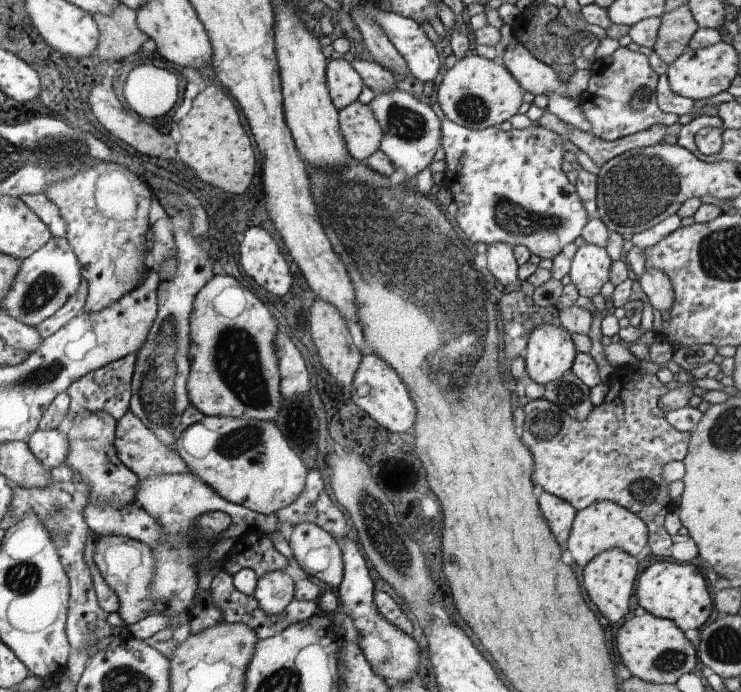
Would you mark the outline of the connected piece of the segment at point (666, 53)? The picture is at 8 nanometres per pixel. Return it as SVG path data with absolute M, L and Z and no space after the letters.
M688 5L674 8L661 17L661 26L653 50L662 61L670 65L688 50L688 42L698 30L698 24Z

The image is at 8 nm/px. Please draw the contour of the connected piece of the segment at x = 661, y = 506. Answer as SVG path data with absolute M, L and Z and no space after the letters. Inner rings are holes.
M632 365L621 368L618 379L609 382L605 402L594 407L582 422L571 418L562 407L548 399L526 404L522 438L528 442L534 456L532 480L548 494L570 502L577 512L610 500L639 515L650 531L648 548L652 555L667 559L672 540L664 530L664 516L670 512L670 496L662 470L666 464L687 457L686 446L690 446L691 433L672 427L659 408L660 398L668 392L666 384L654 374L642 374L640 378L641 368L632 368ZM628 374L634 374L630 380L636 382L626 382ZM624 384L632 384L628 386L628 398Z

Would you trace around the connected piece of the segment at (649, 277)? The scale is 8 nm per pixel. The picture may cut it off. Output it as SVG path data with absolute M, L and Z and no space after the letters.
M645 268L640 280L642 290L646 294L646 301L654 310L663 312L671 310L675 293L672 288L671 279L666 274L653 268Z

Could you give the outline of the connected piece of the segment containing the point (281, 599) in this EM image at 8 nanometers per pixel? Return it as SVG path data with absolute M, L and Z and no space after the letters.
M276 569L257 579L253 596L272 622L280 622L287 617L287 608L295 598L295 582L284 570Z

